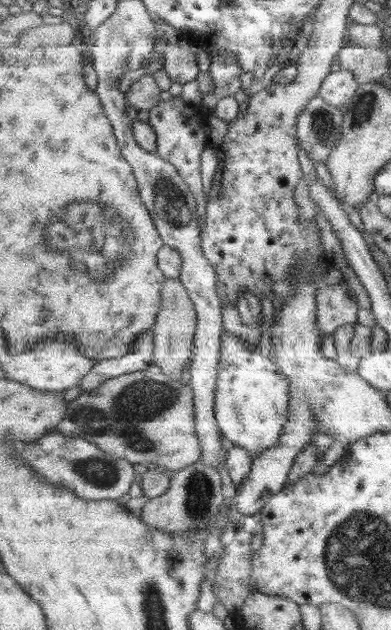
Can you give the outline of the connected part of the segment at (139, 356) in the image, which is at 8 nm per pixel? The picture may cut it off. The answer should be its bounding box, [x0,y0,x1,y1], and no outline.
[92,329,154,378]

